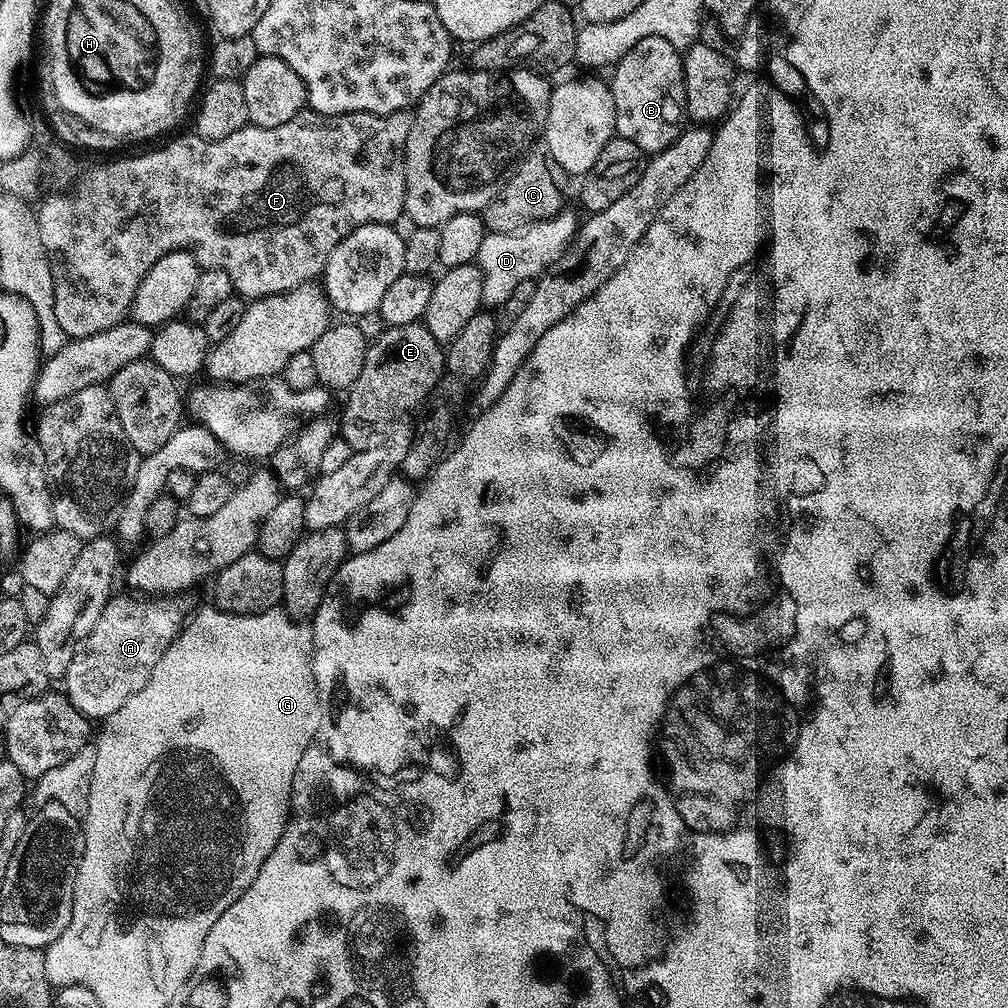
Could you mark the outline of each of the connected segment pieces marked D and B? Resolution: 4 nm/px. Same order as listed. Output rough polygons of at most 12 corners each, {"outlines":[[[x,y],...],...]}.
{"outlines":[[[575,214],[521,233],[488,232],[474,263],[496,310],[545,275],[578,227]],[[641,36],[610,85],[616,135],[664,152],[686,124],[684,58]]]}

